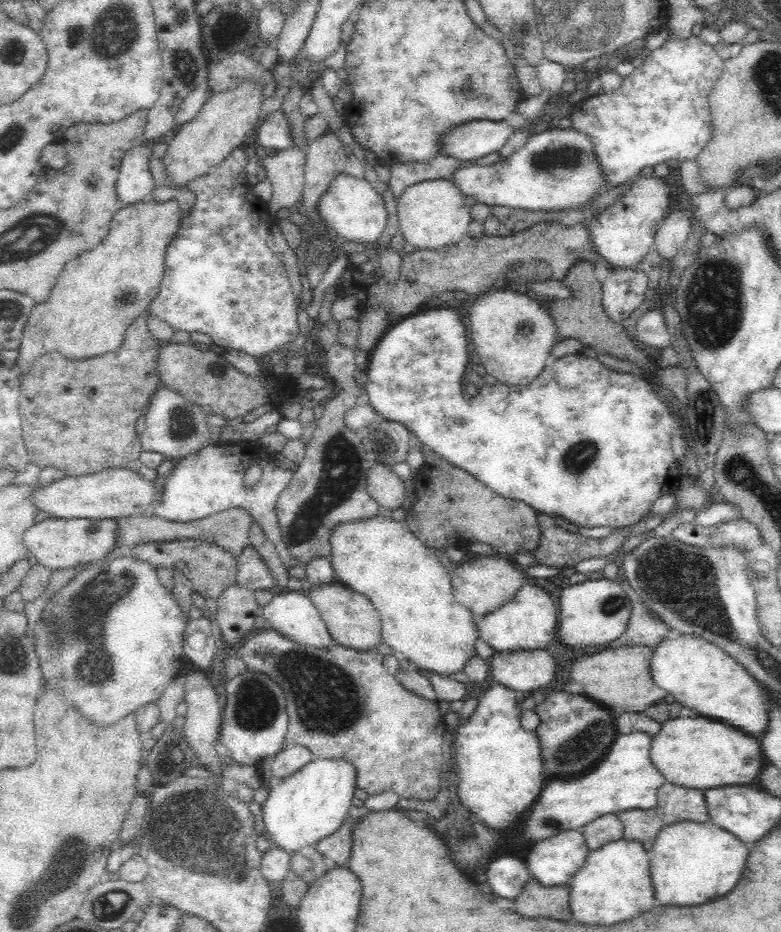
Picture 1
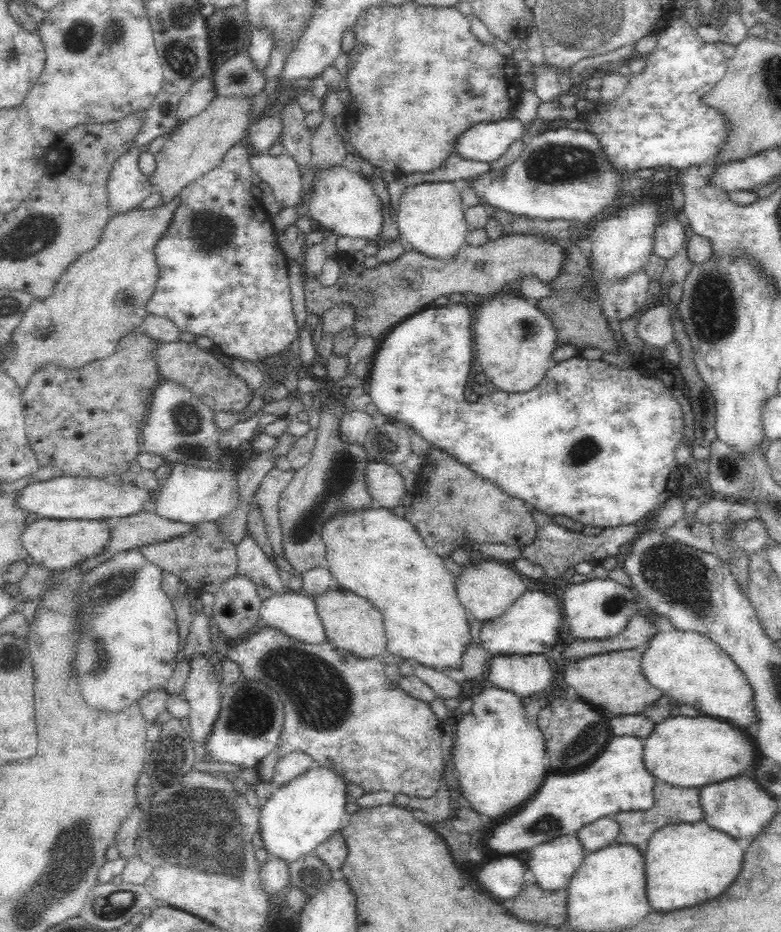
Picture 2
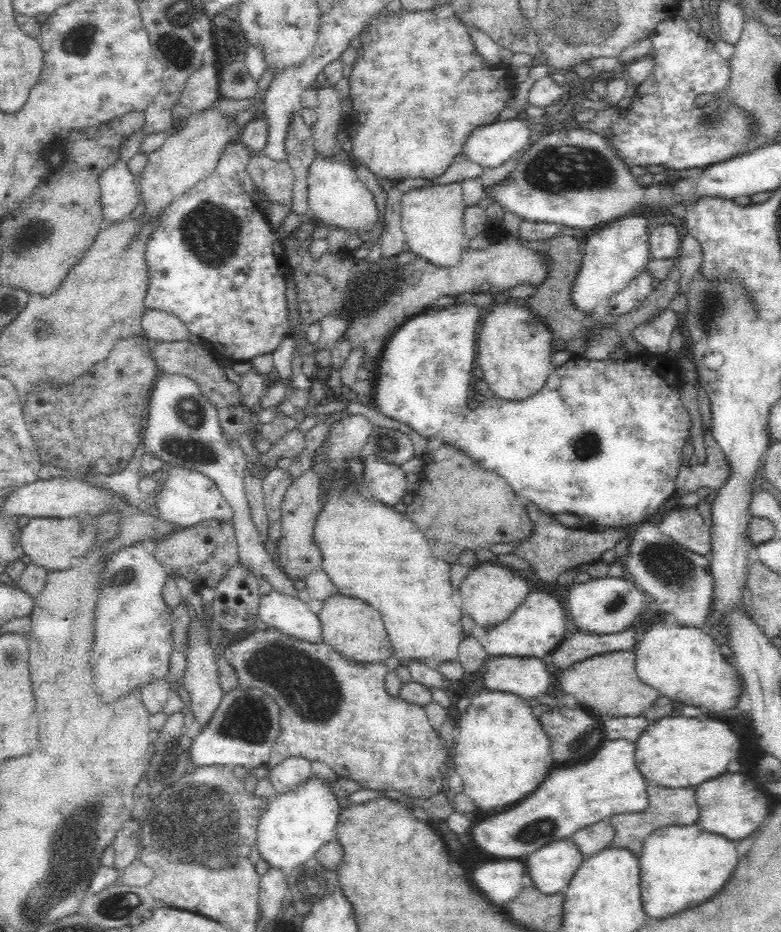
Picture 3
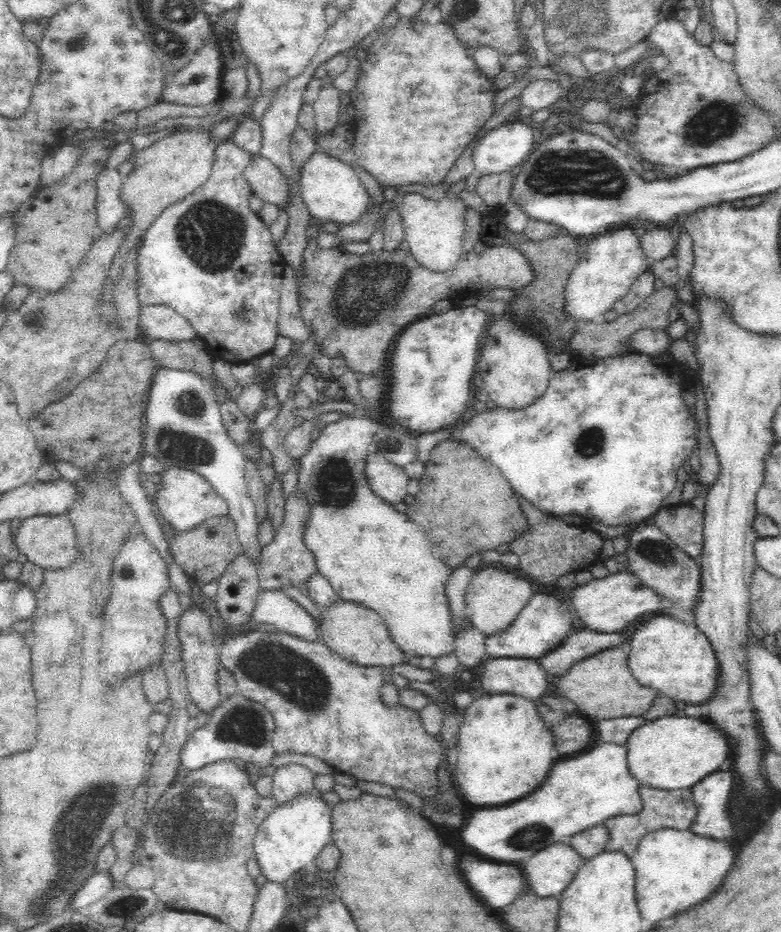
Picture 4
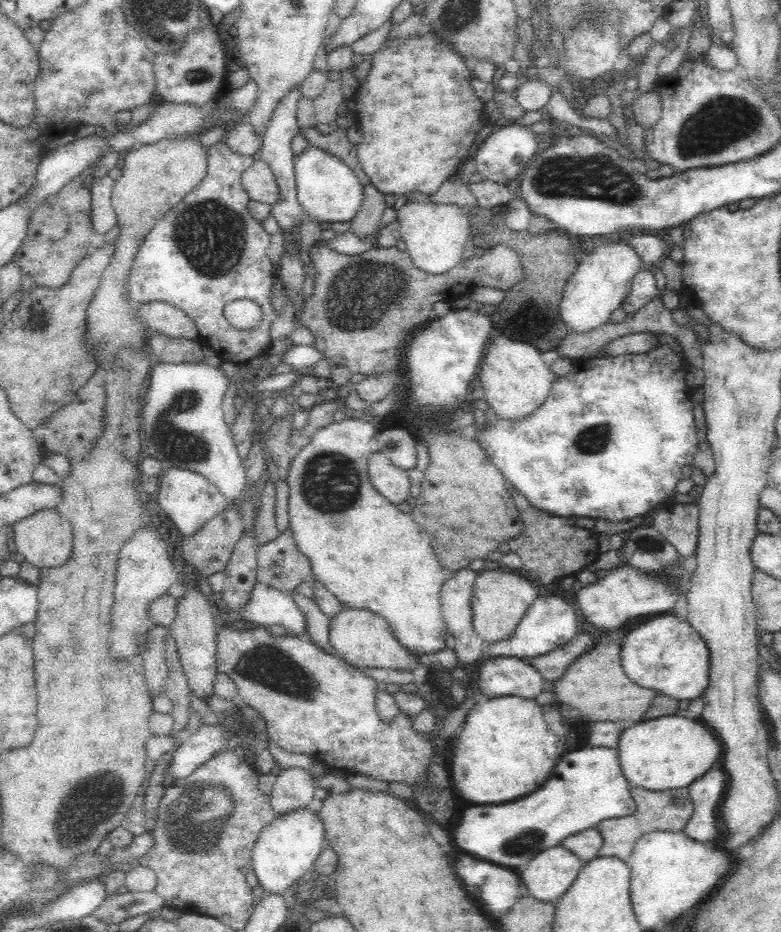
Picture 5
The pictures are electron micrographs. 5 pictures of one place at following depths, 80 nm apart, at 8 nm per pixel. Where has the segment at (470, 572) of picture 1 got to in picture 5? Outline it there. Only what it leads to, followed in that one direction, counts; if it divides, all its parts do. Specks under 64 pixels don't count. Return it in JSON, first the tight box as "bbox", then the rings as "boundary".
{"bbox":[472,570,539,644],"boundary":[[[480,570],[474,586],[472,596],[472,611],[474,614],[474,628],[483,642],[494,644],[508,640],[515,633],[520,620],[524,618],[526,610],[534,604],[539,595],[530,581],[518,574],[497,572],[496,570]]]}

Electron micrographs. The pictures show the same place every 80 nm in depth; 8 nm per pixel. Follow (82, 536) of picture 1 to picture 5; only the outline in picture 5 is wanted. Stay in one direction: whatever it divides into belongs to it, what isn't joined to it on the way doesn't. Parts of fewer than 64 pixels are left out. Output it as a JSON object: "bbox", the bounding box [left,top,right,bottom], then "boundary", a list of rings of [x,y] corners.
{"bbox":[10,508,73,568],"boundary":[[[40,508],[34,514],[15,522],[10,526],[14,533],[17,554],[38,568],[60,566],[68,558],[73,540],[72,525],[56,508]]]}

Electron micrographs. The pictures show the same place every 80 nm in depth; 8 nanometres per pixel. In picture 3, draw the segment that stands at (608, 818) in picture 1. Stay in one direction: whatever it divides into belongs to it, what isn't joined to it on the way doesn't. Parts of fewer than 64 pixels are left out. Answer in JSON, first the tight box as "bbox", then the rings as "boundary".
{"bbox":[571,820,614,858],"boundary":[[[608,820],[584,827],[571,837],[580,849],[580,853],[586,858],[590,858],[589,856],[608,848],[612,838],[614,838],[614,829],[608,824]]]}

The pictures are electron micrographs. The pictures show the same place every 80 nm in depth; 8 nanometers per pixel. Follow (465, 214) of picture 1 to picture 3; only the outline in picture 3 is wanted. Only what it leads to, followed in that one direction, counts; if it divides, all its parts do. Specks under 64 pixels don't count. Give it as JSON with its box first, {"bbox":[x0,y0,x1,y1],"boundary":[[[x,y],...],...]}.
{"bbox":[401,183,468,267],"boundary":[[[463,183],[408,190],[401,198],[401,225],[410,250],[436,267],[453,267],[460,262],[463,249],[468,246],[464,237],[463,216],[467,207],[462,192]]]}

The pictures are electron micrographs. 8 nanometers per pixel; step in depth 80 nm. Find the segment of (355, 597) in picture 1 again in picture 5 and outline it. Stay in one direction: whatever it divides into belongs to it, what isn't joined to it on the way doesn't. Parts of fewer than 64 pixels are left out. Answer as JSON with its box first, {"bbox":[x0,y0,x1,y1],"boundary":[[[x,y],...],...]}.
{"bbox":[329,609,420,672],"boundary":[[[343,609],[334,620],[329,620],[329,622],[330,645],[334,647],[339,657],[352,666],[360,669],[368,667],[413,672],[420,663],[418,656],[400,645],[387,621],[368,610]]]}

